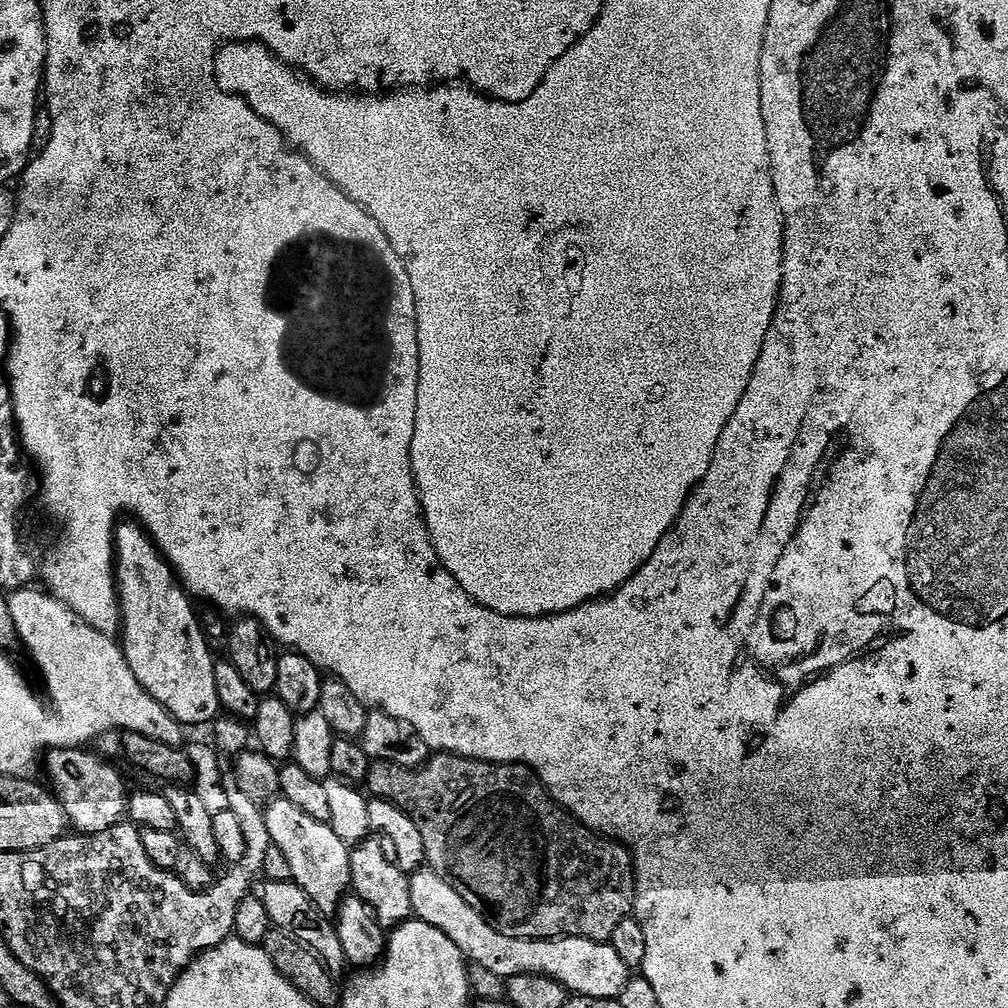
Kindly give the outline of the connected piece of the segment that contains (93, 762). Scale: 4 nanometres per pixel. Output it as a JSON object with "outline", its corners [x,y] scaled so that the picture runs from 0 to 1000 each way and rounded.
{"outline":[[[82,741],[78,742],[54,742],[51,743],[47,747],[46,750],[46,758],[48,754],[48,770],[50,773],[52,773],[52,778],[50,777],[51,785],[58,791],[60,794],[60,798],[62,801],[65,804],[65,808],[67,809],[67,816],[70,818],[72,822],[76,826],[85,828],[85,829],[92,829],[93,827],[97,827],[101,823],[109,823],[114,817],[120,816],[124,813],[126,804],[127,804],[127,792],[129,789],[129,782],[126,782],[125,779],[123,779],[123,774],[121,771],[119,771],[119,766],[117,763],[114,762],[111,758],[106,758],[105,755],[102,754],[99,750],[94,750],[93,747],[87,746],[91,744],[84,744]]]}

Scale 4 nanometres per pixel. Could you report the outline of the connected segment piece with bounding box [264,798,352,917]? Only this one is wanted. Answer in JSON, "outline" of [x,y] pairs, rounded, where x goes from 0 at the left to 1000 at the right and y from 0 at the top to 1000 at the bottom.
{"outline":[[[275,792],[262,802],[264,823],[268,823],[271,842],[282,848],[286,856],[285,868],[323,908],[332,910],[337,896],[346,888],[349,879],[349,847],[346,838],[331,827],[328,817],[320,817],[308,808],[300,808],[292,796]]]}

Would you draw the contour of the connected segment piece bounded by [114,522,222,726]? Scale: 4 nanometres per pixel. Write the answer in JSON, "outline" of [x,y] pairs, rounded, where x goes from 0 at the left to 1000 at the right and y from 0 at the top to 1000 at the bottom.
{"outline":[[[116,519],[113,533],[115,553],[115,585],[119,588],[119,609],[121,612],[121,642],[133,673],[163,703],[180,718],[206,718],[219,709],[220,699],[216,692],[216,681],[212,681],[214,655],[206,644],[206,635],[198,624],[198,615],[190,604],[191,592],[179,578],[175,566],[160,550],[151,533],[138,519]]]}

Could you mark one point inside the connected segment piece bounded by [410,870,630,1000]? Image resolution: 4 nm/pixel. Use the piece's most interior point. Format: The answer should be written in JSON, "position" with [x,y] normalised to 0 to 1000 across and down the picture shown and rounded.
{"position":[581,960]}

